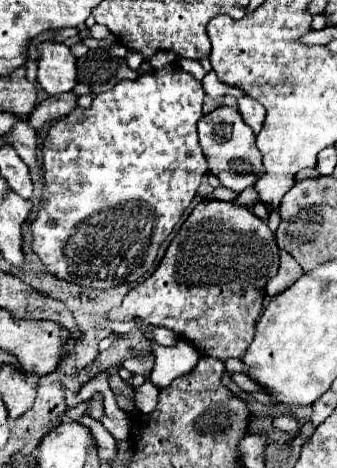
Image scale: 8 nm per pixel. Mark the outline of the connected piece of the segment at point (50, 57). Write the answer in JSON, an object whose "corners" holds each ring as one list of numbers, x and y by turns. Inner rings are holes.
{"corners":[[64,43,38,45,38,83,48,95,72,91,76,85,76,57]]}

